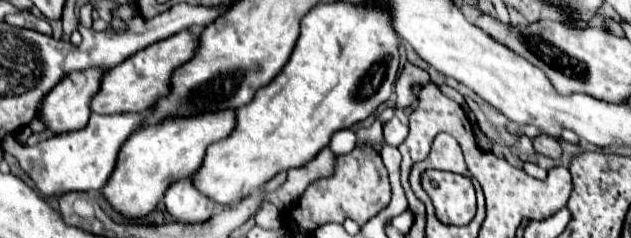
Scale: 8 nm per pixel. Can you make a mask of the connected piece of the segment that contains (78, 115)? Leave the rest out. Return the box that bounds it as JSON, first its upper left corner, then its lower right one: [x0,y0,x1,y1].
[42,70,104,132]

